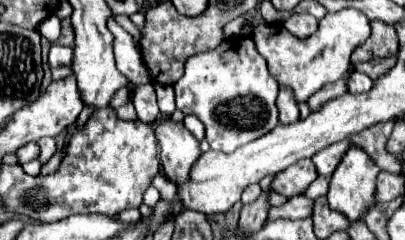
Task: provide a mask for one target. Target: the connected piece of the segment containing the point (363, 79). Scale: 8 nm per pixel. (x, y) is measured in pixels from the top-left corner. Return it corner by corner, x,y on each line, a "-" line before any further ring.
352,72
350,74
350,80
348,80
348,90
350,92
362,92
362,90
370,90
372,88
372,80
362,74
362,72

